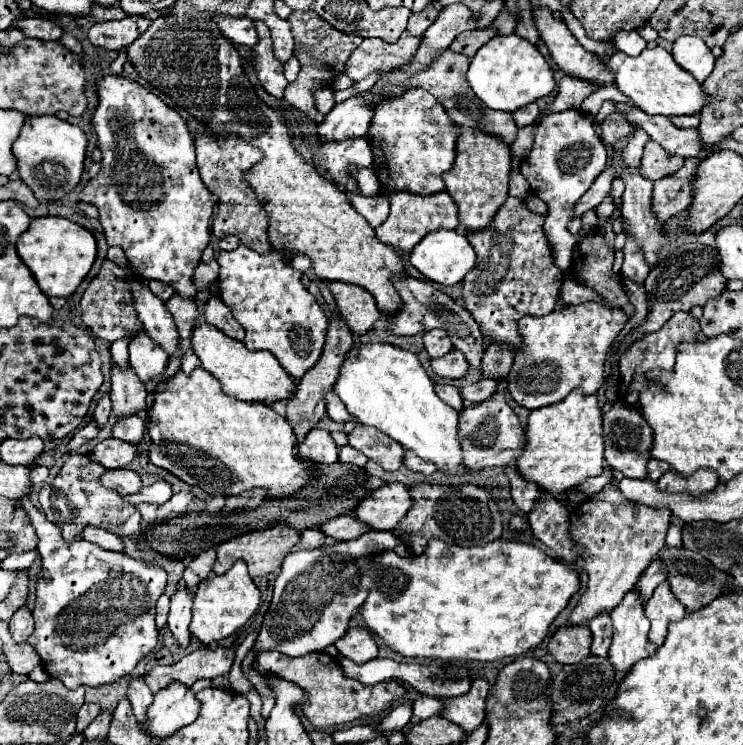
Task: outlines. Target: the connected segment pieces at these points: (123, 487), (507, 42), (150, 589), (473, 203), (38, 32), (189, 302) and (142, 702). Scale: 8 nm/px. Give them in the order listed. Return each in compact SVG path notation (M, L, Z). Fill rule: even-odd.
M116 468L116 470L108 470L102 476L102 484L106 488L116 488L122 496L132 496L136 492L142 490L142 480L140 474L128 468Z
M516 34L494 36L474 54L468 70L468 84L488 108L506 112L514 112L530 102L536 102L538 98L550 94L556 86L546 58L536 46Z
M22 500L24 510L28 512L32 526L38 536L38 552L42 556L42 572L38 574L36 584L36 604L32 616L36 620L36 628L28 638L28 644L36 648L42 658L44 670L62 680L66 688L78 686L102 686L110 682L118 682L128 676L136 664L146 658L158 644L158 628L156 628L156 600L164 594L166 572L158 564L148 564L142 560L128 558L120 552L104 550L92 542L76 540L64 542L60 538L60 528L48 522L44 514L32 504L32 500Z
M462 128L456 142L454 168L444 174L446 190L458 206L458 220L466 232L480 232L490 226L496 212L508 198L508 176L510 176L510 146L504 140L496 140L484 132L472 132Z
M18 18L14 22L14 26L18 30L22 30L26 36L32 38L40 38L40 40L60 40L62 28L46 18Z
M174 294L168 302L166 302L168 312L174 316L174 322L178 326L180 338L190 338L192 328L196 326L196 318L200 316L198 304L194 298L182 298L180 294Z
M132 678L128 684L128 700L132 704L134 716L138 722L146 722L146 712L148 704L152 704L152 692L146 688L142 678Z

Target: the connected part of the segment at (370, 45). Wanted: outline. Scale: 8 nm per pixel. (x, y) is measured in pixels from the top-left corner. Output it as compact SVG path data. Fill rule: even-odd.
M404 32L396 44L388 44L380 38L366 38L350 56L346 74L358 82L364 76L372 72L380 72L380 76L400 64L406 64L408 58L412 58L412 52L416 52L416 44L420 44L420 38Z

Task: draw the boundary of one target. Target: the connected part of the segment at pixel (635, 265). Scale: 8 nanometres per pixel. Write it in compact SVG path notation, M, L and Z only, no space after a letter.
M628 238L626 240L626 252L624 252L624 264L622 264L622 274L638 284L644 284L644 278L648 276L650 268L644 262L644 256L640 248Z

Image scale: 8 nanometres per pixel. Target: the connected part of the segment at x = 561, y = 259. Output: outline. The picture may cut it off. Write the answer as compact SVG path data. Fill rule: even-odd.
M564 110L548 114L542 118L538 132L534 136L534 146L528 154L528 160L522 162L520 172L528 180L532 192L536 192L548 204L548 216L544 220L544 232L552 248L552 258L562 272L570 270L574 234L568 232L568 222L574 216L574 208L582 194L590 188L594 178L606 166L606 148L594 132L594 122L588 114L580 110Z

